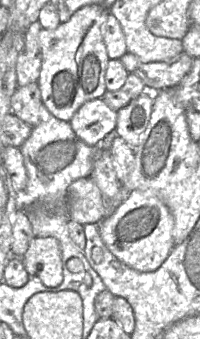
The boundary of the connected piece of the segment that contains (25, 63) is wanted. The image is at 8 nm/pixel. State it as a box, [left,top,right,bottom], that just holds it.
[16,20,43,87]

